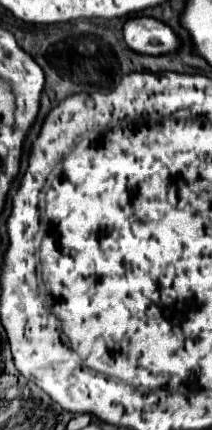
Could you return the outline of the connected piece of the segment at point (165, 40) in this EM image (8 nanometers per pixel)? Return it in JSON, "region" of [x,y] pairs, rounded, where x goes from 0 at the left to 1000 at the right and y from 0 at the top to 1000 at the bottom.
{"region":[[[708,37],[604,47],[585,56],[585,93],[632,121],[717,130],[811,126],[858,102],[840,79],[792,56]]]}

